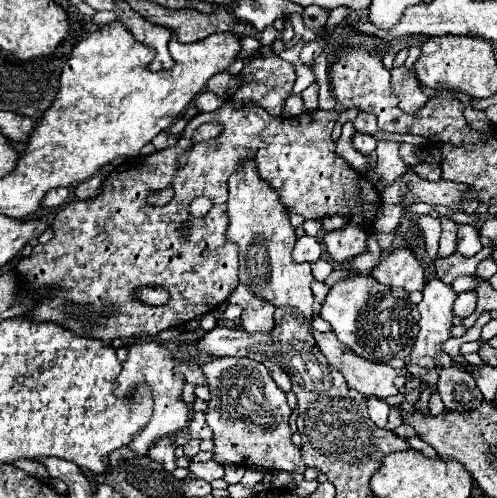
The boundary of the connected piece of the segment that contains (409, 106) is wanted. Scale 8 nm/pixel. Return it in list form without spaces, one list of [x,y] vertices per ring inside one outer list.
[[[393,68],[391,70],[391,88],[399,100],[399,108],[405,114],[417,114],[425,104],[427,96],[419,88],[419,80],[415,78],[413,70],[407,68]]]

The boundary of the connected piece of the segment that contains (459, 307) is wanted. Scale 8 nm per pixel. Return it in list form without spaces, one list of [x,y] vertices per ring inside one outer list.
[[[469,290],[469,292],[463,292],[457,296],[455,300],[455,314],[459,318],[467,318],[473,310],[475,310],[475,304],[477,304],[477,292],[475,290]]]

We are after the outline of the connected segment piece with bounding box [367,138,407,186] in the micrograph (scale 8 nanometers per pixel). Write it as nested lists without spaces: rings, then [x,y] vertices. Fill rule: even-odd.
[[[377,140],[377,166],[375,170],[367,176],[371,182],[375,180],[383,180],[387,186],[401,174],[407,172],[407,166],[405,162],[399,158],[397,154],[399,150],[399,144],[397,142],[391,142],[391,140]]]

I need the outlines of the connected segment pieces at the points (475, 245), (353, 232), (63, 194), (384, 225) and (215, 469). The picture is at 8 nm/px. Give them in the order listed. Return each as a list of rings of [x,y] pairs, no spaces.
[[[459,224],[459,232],[457,232],[457,250],[463,256],[473,256],[475,252],[481,250],[481,242],[479,242],[479,232],[469,226],[469,224]]]
[[[347,224],[341,230],[325,234],[323,242],[329,256],[335,262],[343,264],[367,250],[367,232],[363,232],[363,228],[351,228],[351,224]]]
[[[57,188],[47,194],[47,200],[43,200],[43,206],[61,206],[69,196],[67,188]]]
[[[383,204],[381,210],[377,212],[375,222],[373,222],[373,230],[379,230],[379,232],[393,232],[403,214],[405,214],[405,210],[403,210],[401,206]]]
[[[191,462],[189,466],[189,478],[201,478],[205,482],[213,482],[217,478],[223,478],[223,466],[217,462]]]

